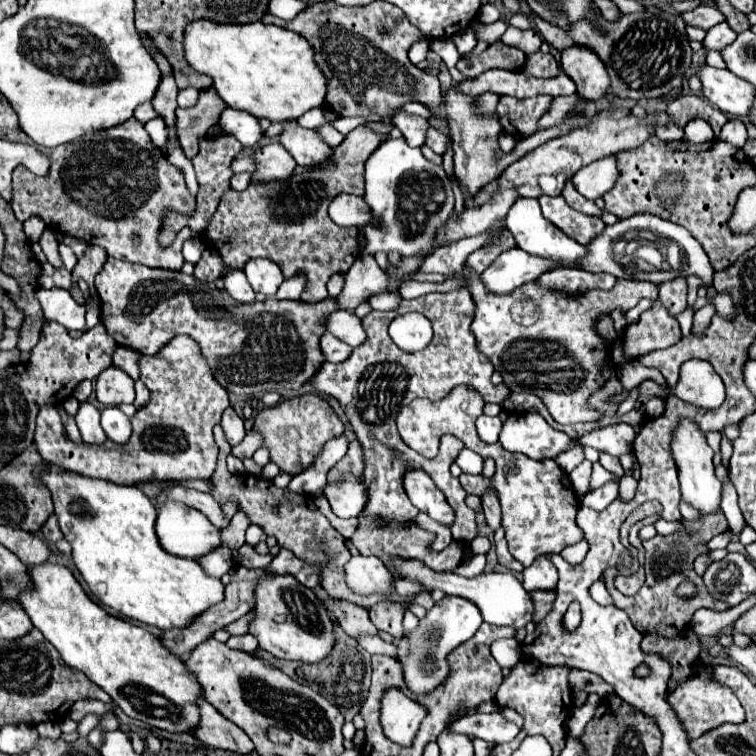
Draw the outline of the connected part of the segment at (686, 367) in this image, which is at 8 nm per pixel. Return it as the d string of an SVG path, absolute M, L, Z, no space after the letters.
M689 359L681 365L673 393L695 407L717 409L725 399L725 385L709 361Z

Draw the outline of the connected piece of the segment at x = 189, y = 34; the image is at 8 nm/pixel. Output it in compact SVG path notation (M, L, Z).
M209 19L191 21L183 35L183 53L187 63L203 75L213 79L213 87L219 97L235 109L243 109L253 117L267 117L269 121L285 121L297 119L305 111L323 105L325 93L325 77L313 61L313 49L307 45L303 37L289 29L281 29L277 25L265 25L261 21L255 23L217 23Z

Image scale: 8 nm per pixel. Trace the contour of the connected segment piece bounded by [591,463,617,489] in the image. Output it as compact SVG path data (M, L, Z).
M593 463L593 477L591 477L591 489L597 489L601 485L605 485L607 481L617 479L617 475L609 473L601 463Z

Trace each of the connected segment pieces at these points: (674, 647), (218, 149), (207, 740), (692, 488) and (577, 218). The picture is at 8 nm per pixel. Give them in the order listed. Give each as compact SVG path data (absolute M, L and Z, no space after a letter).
M693 631L681 633L679 637L673 637L673 639L645 635L641 641L641 649L647 653L657 653L663 659L667 657L667 661L671 661L673 673L669 677L667 693L671 693L679 685L679 681L687 681L693 675L699 655L703 651L701 641Z
M221 133L217 141L207 141L203 139L199 143L199 153L191 159L193 165L195 165L195 173L197 173L197 181L199 181L199 193L197 193L197 211L193 217L185 217L185 215L177 215L177 213L167 213L167 219L161 227L161 245L169 245L175 237L175 233L183 227L191 227L193 231L193 237L199 239L201 233L207 229L211 217L215 215L217 211L217 205L219 205L219 199L223 197L225 191L229 191L229 179L231 179L231 161L233 157L241 151L241 143L231 137L229 133Z
M199 697L197 705L199 705L201 719L199 719L199 725L193 729L193 735L201 743L217 749L237 751L237 753L249 753L255 749L247 733L235 723L231 723L229 719L225 719L211 703Z
M681 421L681 425L675 429L673 437L673 457L679 465L679 481L681 481L681 497L685 503L695 507L699 513L717 513L721 509L721 487L723 483L715 477L715 467L711 463L713 451L705 441L705 435L695 429L689 421Z
M539 197L542 213L551 223L561 227L571 238L587 245L597 235L603 233L605 223L599 217L587 217L575 209L571 209L563 197Z

